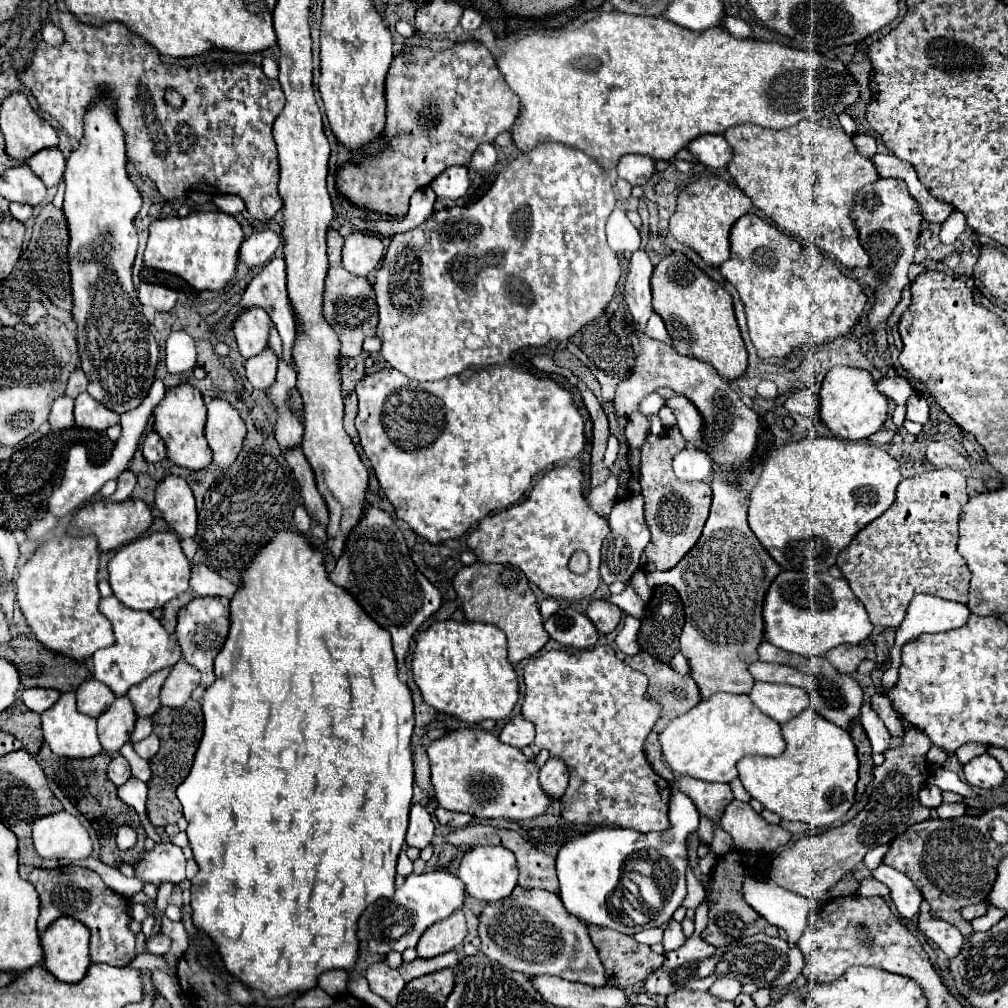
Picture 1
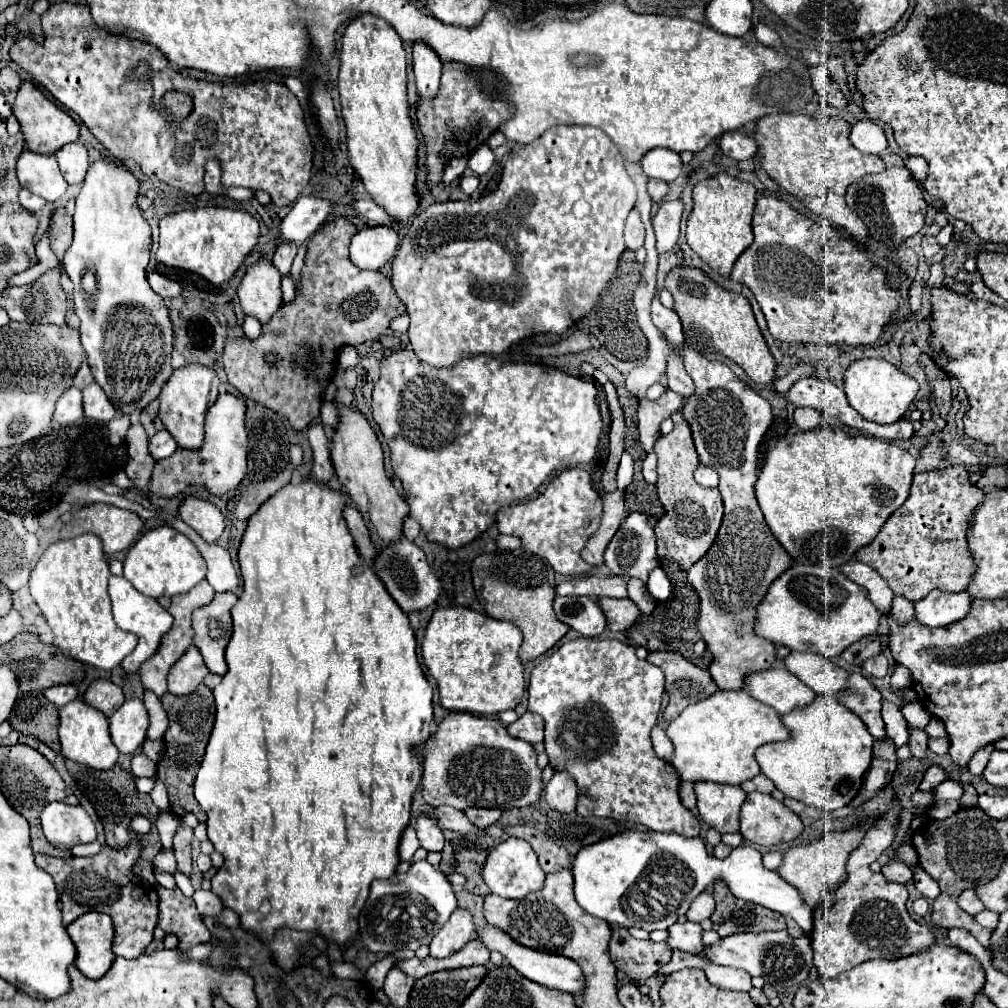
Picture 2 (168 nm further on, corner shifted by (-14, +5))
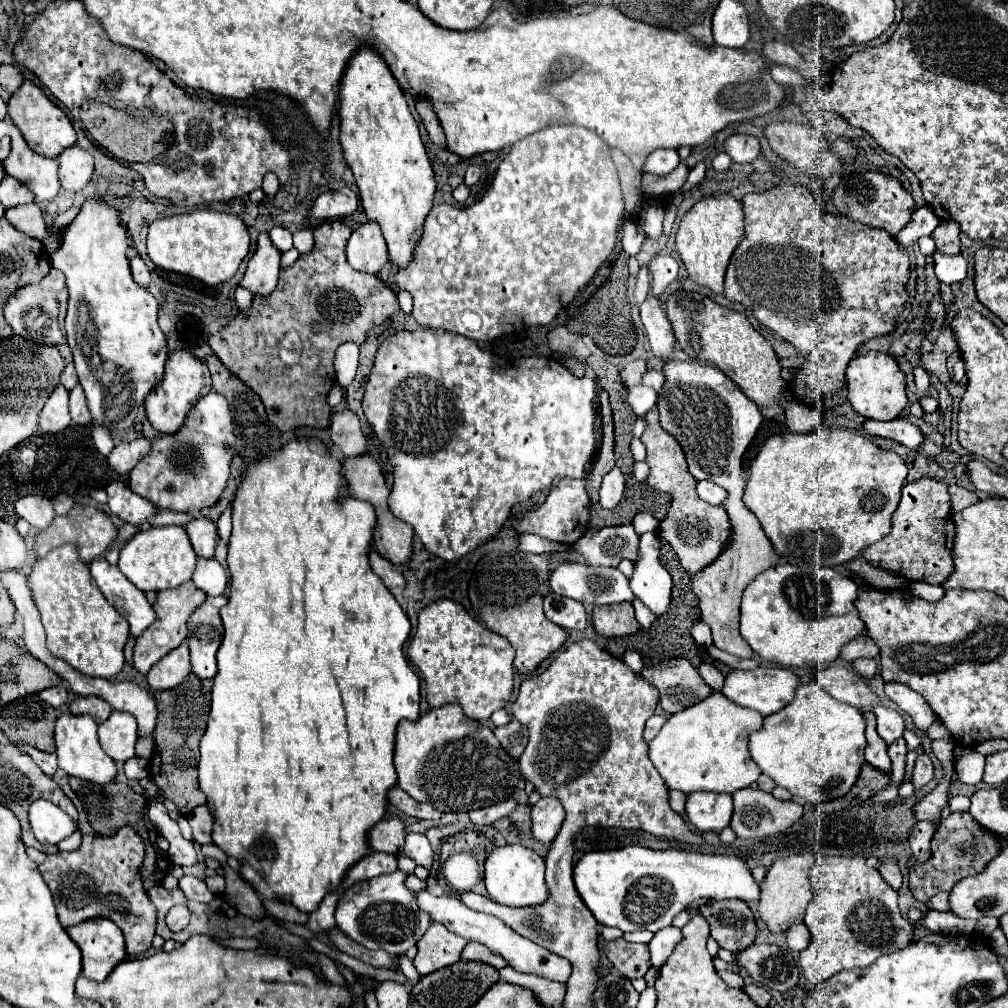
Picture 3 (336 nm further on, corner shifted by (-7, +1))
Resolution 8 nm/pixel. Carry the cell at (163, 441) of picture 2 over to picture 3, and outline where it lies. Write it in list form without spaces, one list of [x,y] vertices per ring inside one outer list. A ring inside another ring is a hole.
[[[139,438],[139,440],[131,440],[131,442],[119,442],[111,454],[107,456],[107,466],[109,470],[117,472],[117,474],[127,474],[131,472],[131,468],[149,454],[151,442],[147,438]]]

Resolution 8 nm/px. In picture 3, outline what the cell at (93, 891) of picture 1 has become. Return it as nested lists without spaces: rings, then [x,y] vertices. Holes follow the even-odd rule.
[[[121,828],[121,832],[117,832],[113,836],[97,836],[97,834],[89,836],[89,834],[83,834],[81,846],[77,850],[73,850],[73,852],[43,854],[43,852],[37,852],[35,848],[27,848],[27,856],[39,866],[43,880],[47,882],[49,890],[53,892],[55,908],[57,908],[59,922],[63,924],[63,928],[71,928],[71,926],[75,926],[79,922],[85,922],[85,920],[91,920],[91,918],[111,918],[125,934],[125,944],[127,944],[127,954],[129,956],[143,954],[143,952],[147,952],[151,948],[151,940],[155,936],[157,912],[155,912],[155,906],[151,904],[151,900],[147,898],[147,892],[143,888],[143,882],[141,882],[139,870],[141,870],[141,864],[143,864],[143,840],[141,840],[141,836],[137,832],[133,832],[133,828]],[[69,890],[73,890],[75,894],[83,892],[85,894],[81,898],[83,902],[73,902],[65,894]]]

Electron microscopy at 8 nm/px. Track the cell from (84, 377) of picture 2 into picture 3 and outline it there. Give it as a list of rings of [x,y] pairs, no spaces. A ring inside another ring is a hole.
[[[67,364],[67,366],[65,366],[65,370],[63,370],[63,374],[61,374],[61,384],[63,384],[67,390],[71,390],[71,388],[77,384],[77,372],[75,372],[73,364]]]

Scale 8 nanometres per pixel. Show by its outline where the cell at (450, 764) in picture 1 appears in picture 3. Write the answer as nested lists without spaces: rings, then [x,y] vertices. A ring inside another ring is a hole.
[[[457,704],[431,708],[427,714],[419,716],[417,722],[401,720],[395,734],[395,770],[397,786],[401,784],[411,798],[433,804],[433,808],[441,808],[441,812],[471,812],[497,804],[497,800],[509,798],[523,778],[517,770],[517,760],[501,748],[495,734],[487,726],[467,718]]]

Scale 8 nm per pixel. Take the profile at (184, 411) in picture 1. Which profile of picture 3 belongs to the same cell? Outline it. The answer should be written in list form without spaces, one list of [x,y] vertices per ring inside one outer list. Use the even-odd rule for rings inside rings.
[[[175,350],[167,356],[165,362],[165,374],[163,380],[157,384],[157,388],[153,388],[153,392],[149,392],[149,396],[145,398],[145,410],[147,410],[147,418],[151,422],[151,426],[159,432],[177,432],[183,424],[183,420],[187,418],[189,410],[193,408],[193,404],[211,388],[211,374],[207,364],[203,364],[197,356],[193,356],[187,350]]]

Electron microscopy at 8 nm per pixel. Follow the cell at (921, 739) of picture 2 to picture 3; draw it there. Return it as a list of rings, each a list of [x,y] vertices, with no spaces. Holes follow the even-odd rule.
[[[921,754],[917,758],[917,762],[915,762],[915,768],[913,768],[913,784],[915,784],[915,790],[921,790],[931,780],[933,780],[933,762],[931,762],[931,758],[927,754]]]

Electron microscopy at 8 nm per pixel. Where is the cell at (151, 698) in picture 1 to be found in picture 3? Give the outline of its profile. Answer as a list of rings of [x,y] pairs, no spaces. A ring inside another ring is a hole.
[[[191,580],[181,584],[181,588],[169,588],[165,592],[157,592],[157,600],[153,604],[157,620],[145,632],[141,632],[133,648],[133,664],[141,674],[147,674],[157,660],[161,660],[165,654],[169,654],[187,638],[187,618],[199,604],[205,602],[205,598],[207,598],[205,592],[201,592]]]

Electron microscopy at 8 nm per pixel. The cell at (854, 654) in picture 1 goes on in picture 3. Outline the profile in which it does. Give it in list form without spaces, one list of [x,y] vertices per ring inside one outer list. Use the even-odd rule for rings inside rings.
[[[867,634],[857,636],[841,650],[841,660],[845,662],[853,662],[857,658],[875,658],[875,656],[879,656],[879,648],[877,644],[873,644],[873,640]]]

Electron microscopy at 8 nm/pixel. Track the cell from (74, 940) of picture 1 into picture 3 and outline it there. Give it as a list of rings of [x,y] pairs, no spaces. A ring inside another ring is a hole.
[[[87,920],[67,932],[83,952],[83,976],[95,982],[103,982],[127,958],[123,932],[111,920]]]

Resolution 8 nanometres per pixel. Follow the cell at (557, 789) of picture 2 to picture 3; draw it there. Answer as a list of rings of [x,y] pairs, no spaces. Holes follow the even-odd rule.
[[[541,798],[533,810],[531,810],[531,832],[535,840],[545,844],[545,848],[551,846],[555,836],[559,834],[559,828],[565,820],[563,806],[557,798]]]

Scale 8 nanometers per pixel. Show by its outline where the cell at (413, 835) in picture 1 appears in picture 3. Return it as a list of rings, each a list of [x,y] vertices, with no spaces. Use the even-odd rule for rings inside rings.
[[[407,834],[403,854],[407,854],[417,866],[431,868],[433,864],[433,850],[425,834]]]

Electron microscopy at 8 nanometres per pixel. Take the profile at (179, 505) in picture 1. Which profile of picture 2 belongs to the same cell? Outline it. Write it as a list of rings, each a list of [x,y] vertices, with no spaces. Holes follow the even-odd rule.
[[[194,494],[186,496],[178,508],[178,514],[206,542],[216,542],[216,538],[224,532],[222,512],[212,502],[200,496],[194,496]]]

